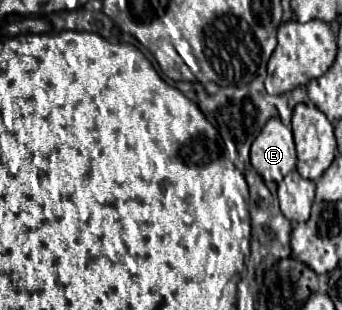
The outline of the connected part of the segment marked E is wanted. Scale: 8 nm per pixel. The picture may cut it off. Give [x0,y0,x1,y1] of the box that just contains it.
[252,117,296,183]

